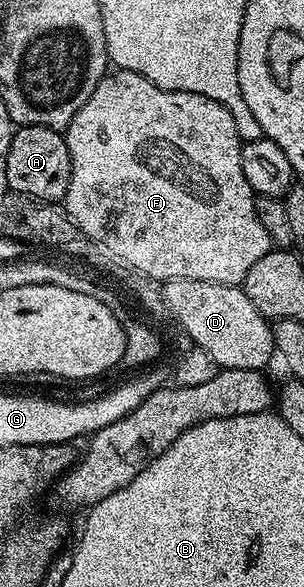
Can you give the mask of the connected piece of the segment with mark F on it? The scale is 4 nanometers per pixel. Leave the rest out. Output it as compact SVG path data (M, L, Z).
M113 70L105 75L103 81L94 89L90 101L74 113L66 128L68 152L72 162L72 180L68 192L64 194L62 208L79 229L85 240L107 252L112 259L125 267L131 268L142 275L161 281L169 279L193 279L194 281L210 281L225 283L228 287L243 284L246 273L250 273L250 265L258 261L267 251L273 250L272 239L262 229L262 223L256 216L256 199L254 192L242 174L242 140L234 125L234 117L218 101L210 101L210 97L202 97L198 93L185 91L167 91L154 85L146 77L133 71Z

